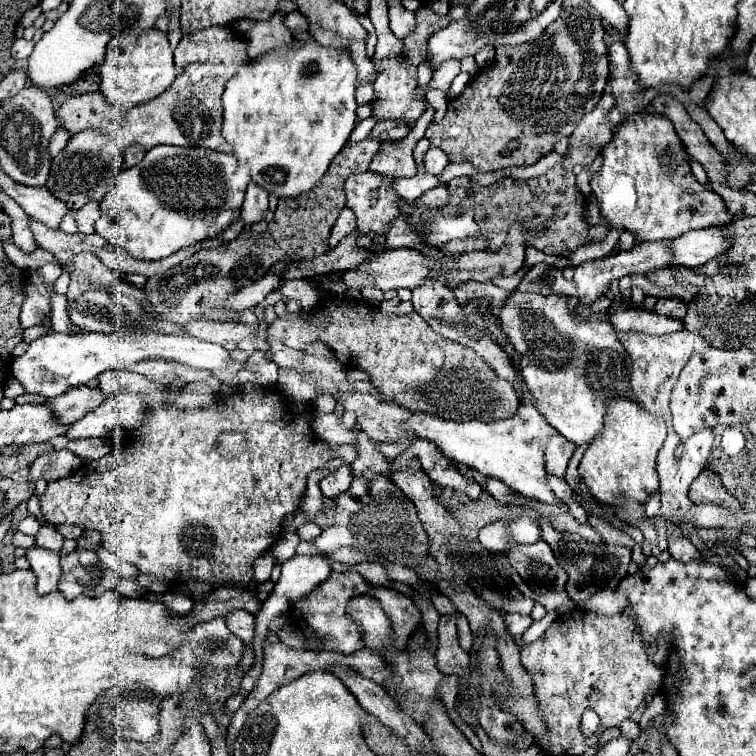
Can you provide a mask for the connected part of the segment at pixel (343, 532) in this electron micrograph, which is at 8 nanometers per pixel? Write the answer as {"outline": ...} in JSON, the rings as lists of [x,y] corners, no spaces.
{"outline":[[[331,526],[321,532],[319,538],[313,540],[313,544],[319,548],[321,554],[331,554],[337,548],[349,546],[349,548],[361,548],[357,546],[357,538],[353,538],[353,532],[347,526]]]}

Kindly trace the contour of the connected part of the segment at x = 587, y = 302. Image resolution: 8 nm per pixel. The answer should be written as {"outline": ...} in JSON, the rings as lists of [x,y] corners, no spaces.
{"outline":[[[659,240],[659,242],[641,242],[633,250],[627,252],[617,252],[613,256],[593,260],[593,262],[583,262],[575,268],[575,286],[577,286],[577,298],[581,306],[591,306],[599,296],[605,294],[605,290],[611,286],[613,280],[629,276],[629,274],[645,274],[657,266],[667,266],[671,262],[669,254],[669,240]]]}

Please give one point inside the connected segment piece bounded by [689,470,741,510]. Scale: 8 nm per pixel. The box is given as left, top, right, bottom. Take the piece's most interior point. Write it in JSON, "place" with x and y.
{"place":[707,488]}

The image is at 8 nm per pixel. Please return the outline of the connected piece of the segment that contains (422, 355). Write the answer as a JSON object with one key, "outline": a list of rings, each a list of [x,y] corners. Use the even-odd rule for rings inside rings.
{"outline":[[[329,296],[305,312],[285,314],[281,322],[285,322],[281,326],[287,326],[287,330],[297,328],[301,336],[325,342],[339,360],[341,356],[349,360],[351,368],[357,366],[369,372],[381,396],[403,408],[427,410],[455,422],[469,422],[473,418],[497,422],[513,416],[521,404],[513,384],[501,380],[475,350],[445,340],[415,312],[395,316],[363,300]]]}

